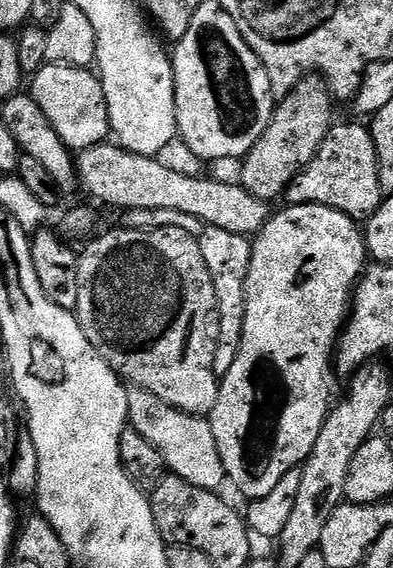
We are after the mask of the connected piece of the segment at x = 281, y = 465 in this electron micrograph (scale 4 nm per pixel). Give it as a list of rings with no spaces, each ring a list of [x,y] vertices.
[[[290,204],[283,212],[275,211],[270,221],[256,233],[252,240],[252,258],[250,269],[246,275],[246,313],[242,327],[242,341],[236,354],[236,362],[232,362],[232,370],[221,377],[218,386],[216,406],[208,414],[212,435],[216,437],[216,450],[220,450],[220,458],[224,462],[226,479],[239,488],[243,497],[249,492],[270,493],[280,483],[280,478],[288,474],[288,470],[301,468],[302,463],[312,454],[312,446],[316,446],[316,438],[326,421],[326,415],[335,403],[334,376],[336,377],[336,349],[338,338],[346,327],[348,313],[352,307],[352,293],[362,279],[362,273],[368,267],[368,253],[366,238],[359,221],[353,216],[344,214],[335,208],[320,206],[319,204]]]

